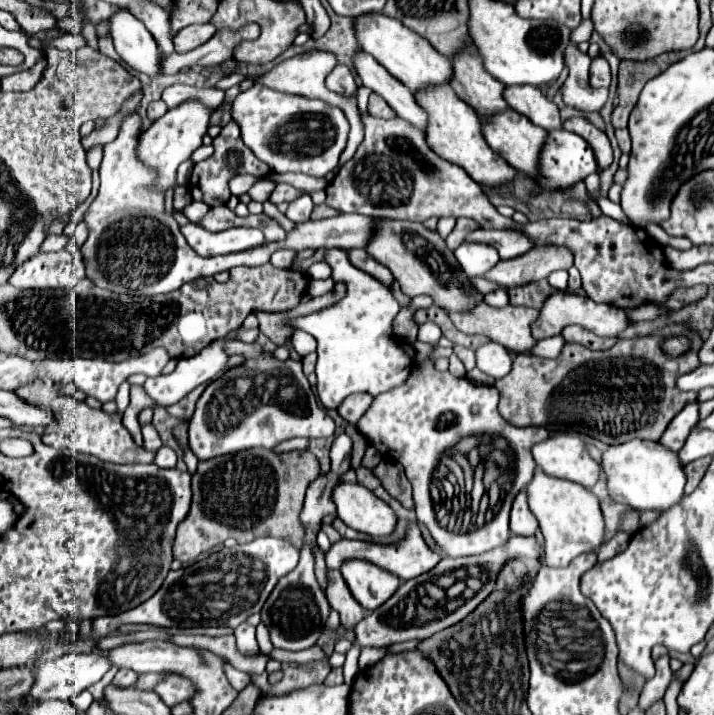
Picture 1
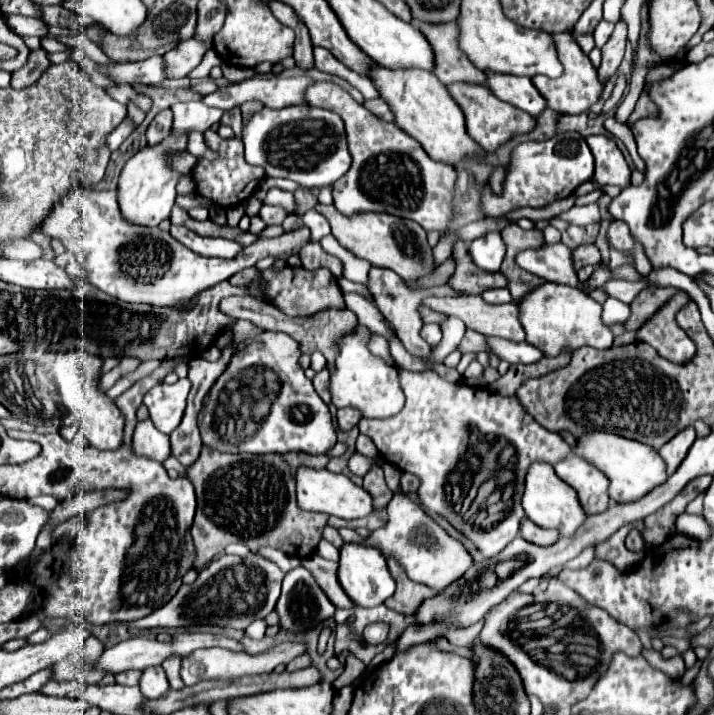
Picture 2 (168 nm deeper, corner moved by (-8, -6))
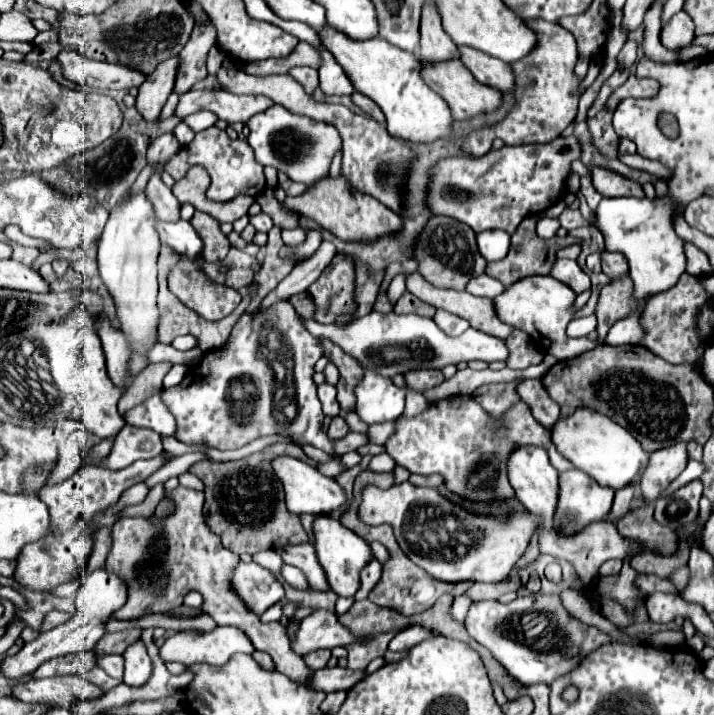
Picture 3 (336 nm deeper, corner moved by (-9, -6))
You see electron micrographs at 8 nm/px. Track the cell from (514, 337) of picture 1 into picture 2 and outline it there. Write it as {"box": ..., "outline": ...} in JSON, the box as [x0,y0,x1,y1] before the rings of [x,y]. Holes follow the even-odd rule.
{"box":[422,294,524,342],"outline":[[[462,294],[462,296],[446,296],[446,298],[428,296],[426,300],[422,300],[422,304],[436,310],[436,312],[446,314],[446,316],[458,316],[460,320],[466,322],[466,326],[470,330],[476,330],[484,336],[500,336],[500,338],[506,338],[512,342],[524,340],[524,330],[522,330],[522,324],[518,320],[518,306],[514,302],[510,302],[510,304],[488,304],[480,296]]]}

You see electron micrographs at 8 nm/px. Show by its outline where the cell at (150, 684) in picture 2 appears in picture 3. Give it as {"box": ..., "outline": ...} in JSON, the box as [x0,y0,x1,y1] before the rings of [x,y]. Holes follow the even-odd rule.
{"box":[123,640,153,686],"outline":[[[141,640],[133,642],[125,652],[123,652],[123,658],[125,658],[125,678],[123,682],[127,686],[143,686],[151,674],[153,674],[153,662],[143,646]]]}

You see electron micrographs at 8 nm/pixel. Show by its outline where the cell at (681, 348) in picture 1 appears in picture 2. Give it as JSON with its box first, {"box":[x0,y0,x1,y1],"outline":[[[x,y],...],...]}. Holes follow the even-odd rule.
{"box":[636,290,696,364],"outline":[[[678,290],[652,318],[648,318],[638,328],[636,340],[654,346],[662,358],[674,364],[684,364],[686,360],[690,360],[696,352],[696,346],[686,336],[686,332],[680,330],[676,322],[678,310],[688,302],[690,302],[690,296]]]}

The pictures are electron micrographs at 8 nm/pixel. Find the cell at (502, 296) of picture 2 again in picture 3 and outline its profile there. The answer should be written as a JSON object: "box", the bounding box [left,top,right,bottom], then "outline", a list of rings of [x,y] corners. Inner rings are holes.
{"box":[467,274,505,298],"outline":[[[487,274],[477,276],[467,284],[467,292],[475,294],[475,296],[485,296],[485,298],[495,298],[495,296],[503,294],[503,290],[505,290],[503,284]]]}

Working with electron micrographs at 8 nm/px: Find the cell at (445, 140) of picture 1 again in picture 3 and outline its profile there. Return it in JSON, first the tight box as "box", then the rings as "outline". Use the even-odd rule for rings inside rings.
{"box":[321,28,453,144],"outline":[[[327,28],[321,34],[321,42],[325,44],[325,48],[335,56],[335,60],[343,66],[345,74],[351,78],[353,86],[357,92],[369,96],[385,114],[387,118],[387,130],[391,136],[399,136],[403,140],[411,140],[411,142],[421,142],[421,144],[431,144],[439,138],[447,138],[453,130],[453,116],[449,110],[449,104],[435,94],[431,88],[427,88],[427,84],[421,78],[421,62],[417,60],[417,56],[413,52],[403,52],[399,48],[395,48],[393,44],[389,44],[383,38],[371,38],[371,40],[351,40],[347,36],[343,36],[341,32]]]}

